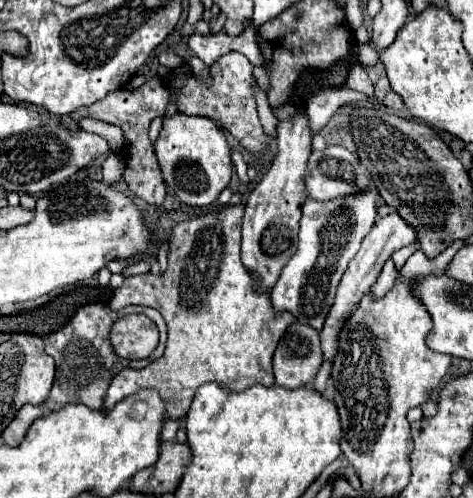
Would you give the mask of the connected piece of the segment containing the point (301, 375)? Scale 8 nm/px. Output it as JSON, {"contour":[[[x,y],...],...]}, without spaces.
{"contour":[[[293,323],[281,337],[273,355],[275,383],[287,389],[309,385],[315,379],[321,361],[319,331],[309,325]]]}

